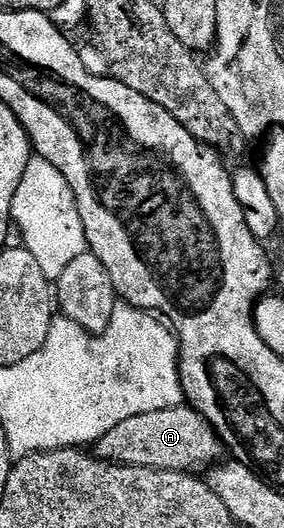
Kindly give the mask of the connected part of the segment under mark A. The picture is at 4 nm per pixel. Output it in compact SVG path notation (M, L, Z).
M182 403L163 411L147 411L147 415L135 415L135 419L127 419L123 423L111 427L111 431L107 431L107 435L103 435L95 442L95 453L102 461L111 461L114 465L166 469L172 473L193 475L201 471L197 469L205 471L218 464L223 457L223 446L217 433L211 427L211 423L207 423L207 419L203 419L203 415L190 409L188 404Z

